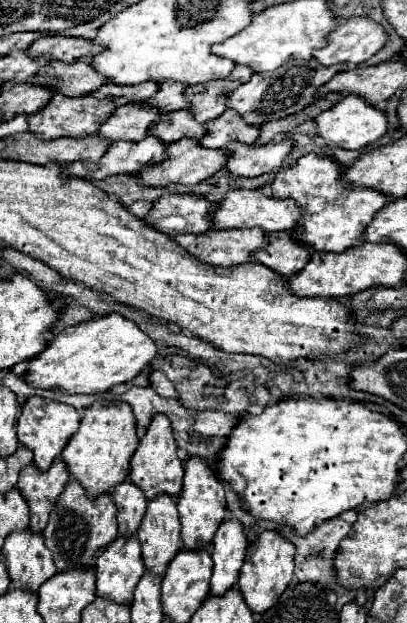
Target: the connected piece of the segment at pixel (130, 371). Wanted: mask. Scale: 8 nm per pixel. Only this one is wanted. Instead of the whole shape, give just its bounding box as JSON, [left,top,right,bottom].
[25,313,157,393]

